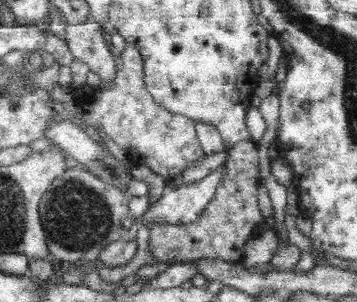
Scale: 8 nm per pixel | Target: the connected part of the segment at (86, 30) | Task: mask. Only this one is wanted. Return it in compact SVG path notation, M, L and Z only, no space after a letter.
M95 20L69 24L66 27L66 42L76 61L86 63L100 76L101 84L109 82L116 73L116 61L105 42L105 27Z

